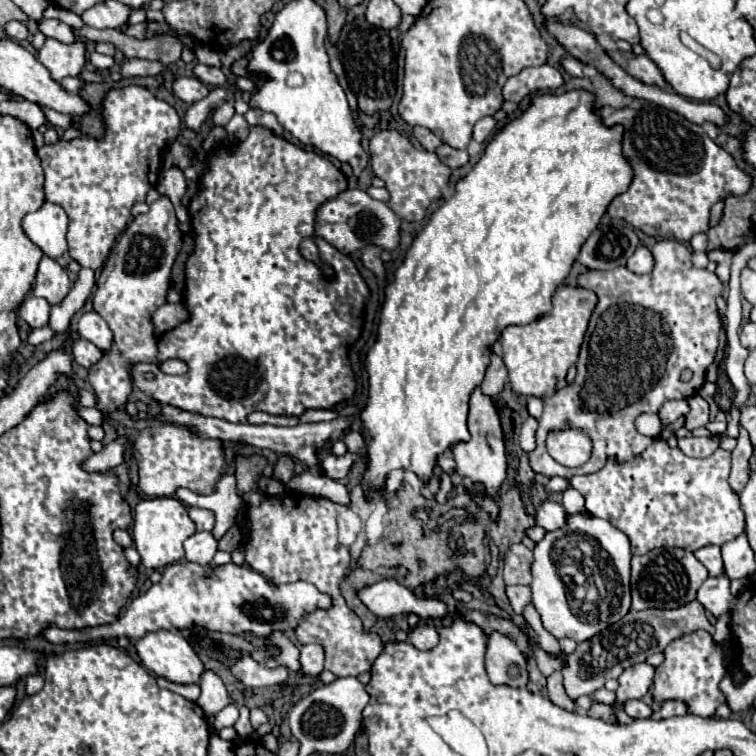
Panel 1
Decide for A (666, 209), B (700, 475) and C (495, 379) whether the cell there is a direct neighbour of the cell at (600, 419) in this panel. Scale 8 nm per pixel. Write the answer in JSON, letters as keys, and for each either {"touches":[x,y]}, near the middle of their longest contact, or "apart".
{"A":{"touches":[675,239]},"B":{"touches":[615,462]},"C":"apart"}

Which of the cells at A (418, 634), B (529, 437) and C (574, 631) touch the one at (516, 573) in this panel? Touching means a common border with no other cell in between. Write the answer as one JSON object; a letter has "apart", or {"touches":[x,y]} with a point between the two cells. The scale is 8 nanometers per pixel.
{"A":"apart","B":"apart","C":{"touches":[531,573]}}

